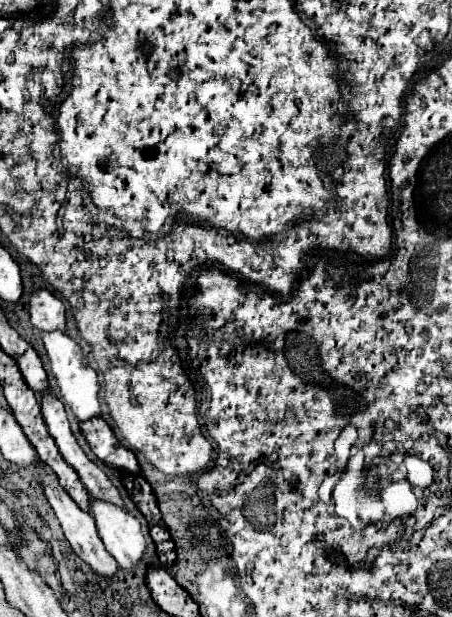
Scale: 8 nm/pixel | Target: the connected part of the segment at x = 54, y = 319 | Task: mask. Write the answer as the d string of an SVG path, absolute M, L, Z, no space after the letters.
M45 288L31 294L29 314L31 314L31 324L41 332L53 332L53 330L65 332L67 328L63 302Z

